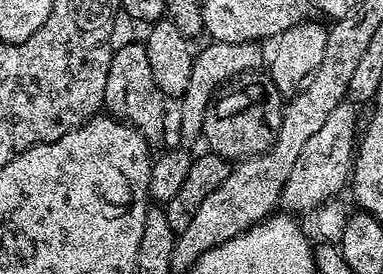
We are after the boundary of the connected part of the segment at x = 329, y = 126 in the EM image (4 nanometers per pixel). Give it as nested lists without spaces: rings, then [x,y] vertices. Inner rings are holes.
[[[352,102],[339,104],[327,117],[326,123],[319,128],[319,133],[311,136],[311,141],[299,153],[295,165],[291,168],[291,177],[287,177],[287,185],[283,185],[280,206],[294,216],[302,217],[316,212],[327,200],[340,196],[341,190],[348,188],[353,174],[353,161],[359,146],[359,127],[357,131],[358,108]]]

